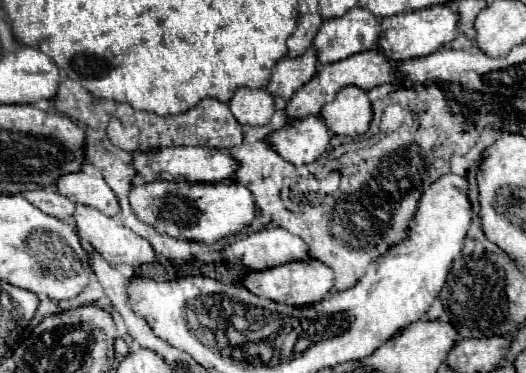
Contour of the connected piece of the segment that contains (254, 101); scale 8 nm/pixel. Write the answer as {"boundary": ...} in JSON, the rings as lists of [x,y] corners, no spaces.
{"boundary":[[[239,88],[229,108],[241,125],[265,126],[275,112],[275,98],[265,88]]]}

